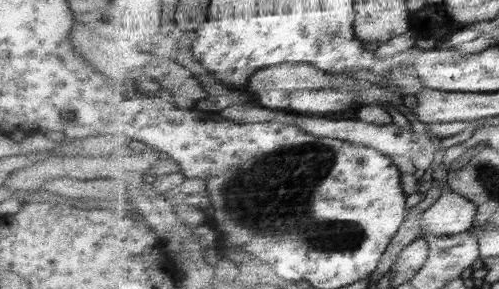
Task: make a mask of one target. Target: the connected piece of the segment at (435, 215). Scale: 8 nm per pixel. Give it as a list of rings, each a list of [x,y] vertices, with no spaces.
[[[432,134],[430,137],[434,141],[434,145],[436,145],[430,176],[433,180],[439,182],[439,187],[442,189],[442,197],[422,213],[422,219],[420,219],[422,237],[428,233],[446,237],[467,232],[468,229],[478,226],[474,225],[474,217],[476,217],[477,211],[476,204],[466,199],[462,194],[450,189],[448,184],[449,169],[444,168],[441,162],[444,155],[444,150],[439,147],[441,138]]]

